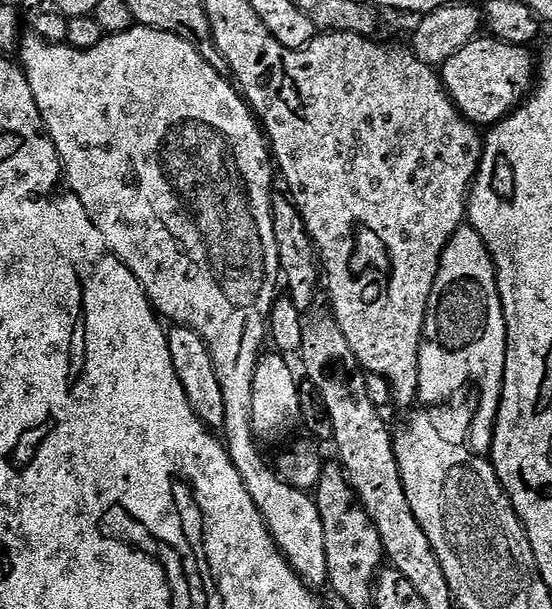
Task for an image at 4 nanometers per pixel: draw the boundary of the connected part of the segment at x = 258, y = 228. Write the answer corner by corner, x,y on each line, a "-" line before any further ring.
133,25
126,33
105,35
94,49
74,49
67,42
48,43
31,33
20,40
18,63
30,85
30,93
34,93
34,101
40,110
44,128
54,141
56,152
60,155
63,178
69,183
71,194
82,201
90,221
102,233
108,250
116,255
134,273
134,277
142,285
146,297
151,301
157,316
171,321
181,327
189,327
197,331
206,341
216,366
218,385
222,385
222,401
226,404
226,417
222,428
222,442
228,448
230,461
234,461
234,469
238,469
238,477
242,477
242,485
246,485
246,493
250,493
254,505
258,505
258,513
268,526
268,532
274,537
281,553
292,568
313,589
323,588
328,581
326,565
326,529
322,529
322,513
316,507
315,498
309,492
291,487
281,479
275,466
260,456
261,444
252,428
254,417
254,373
260,346
266,343
268,315
272,311
272,303
278,297
276,283
281,282
280,262
278,261
278,241
274,241
274,221
272,220
272,175
274,179
274,160
270,154
270,144
251,107
243,95
225,76
220,75
206,62
201,55
182,37
174,33
159,31
153,27

